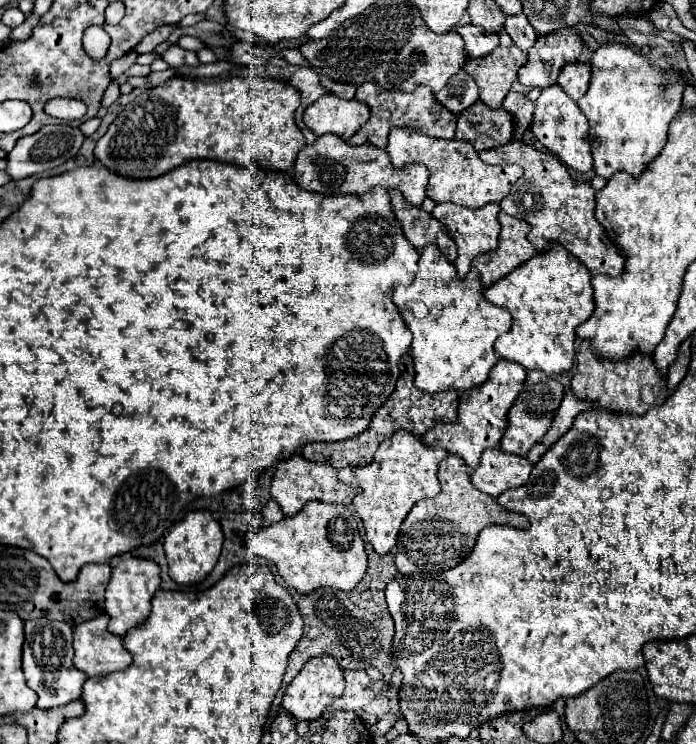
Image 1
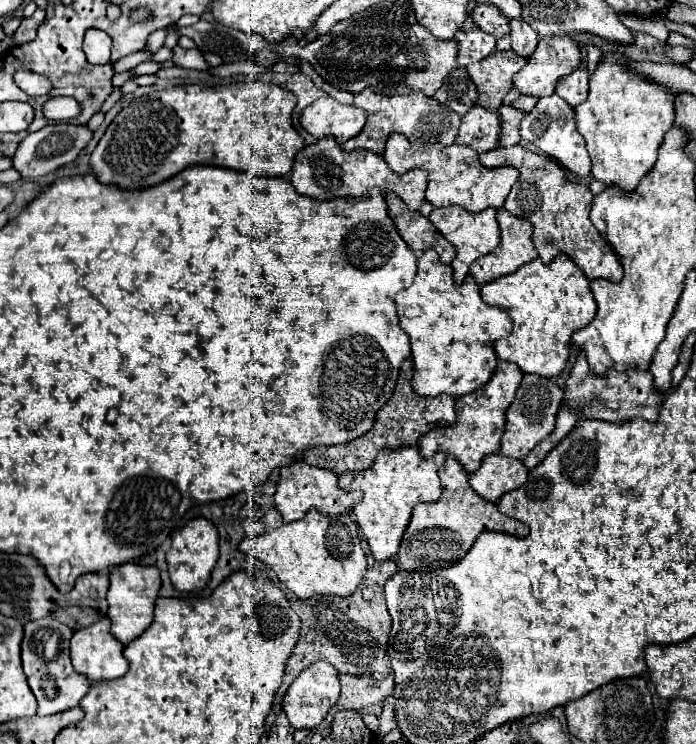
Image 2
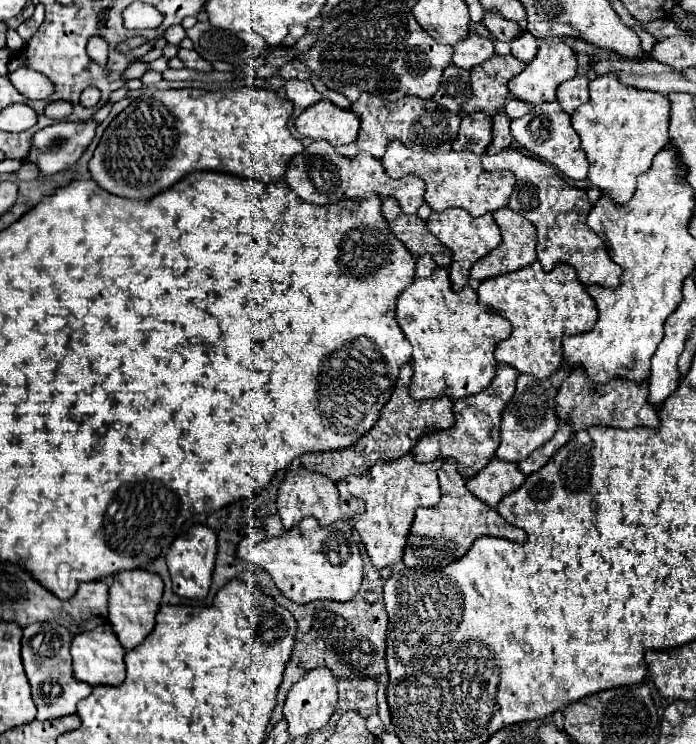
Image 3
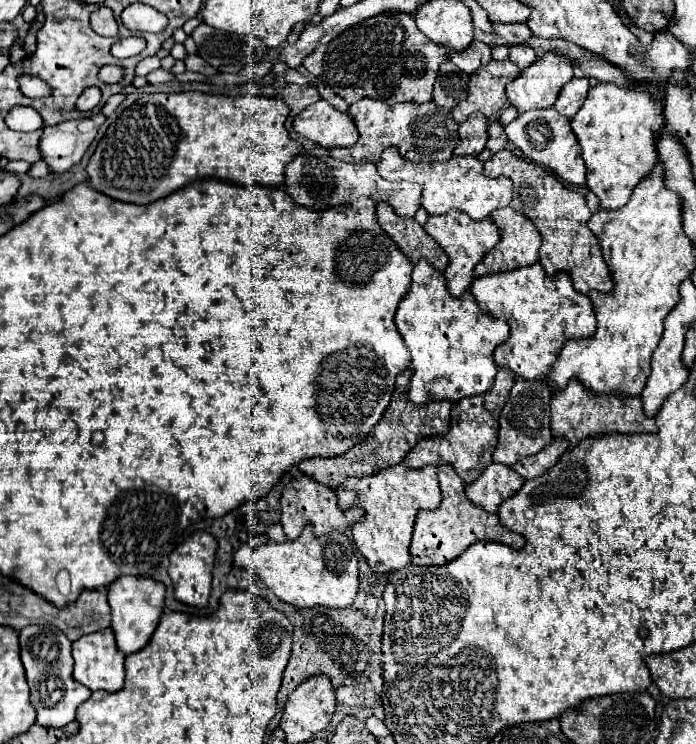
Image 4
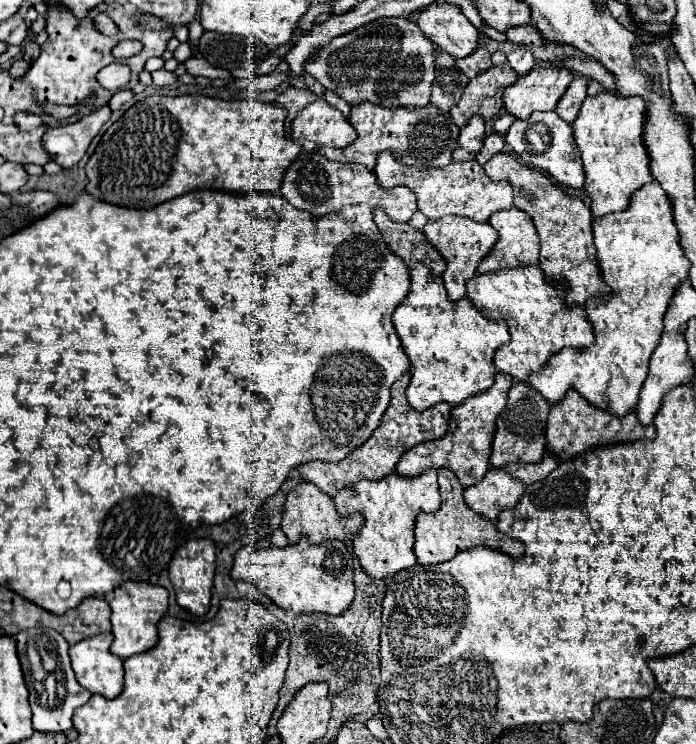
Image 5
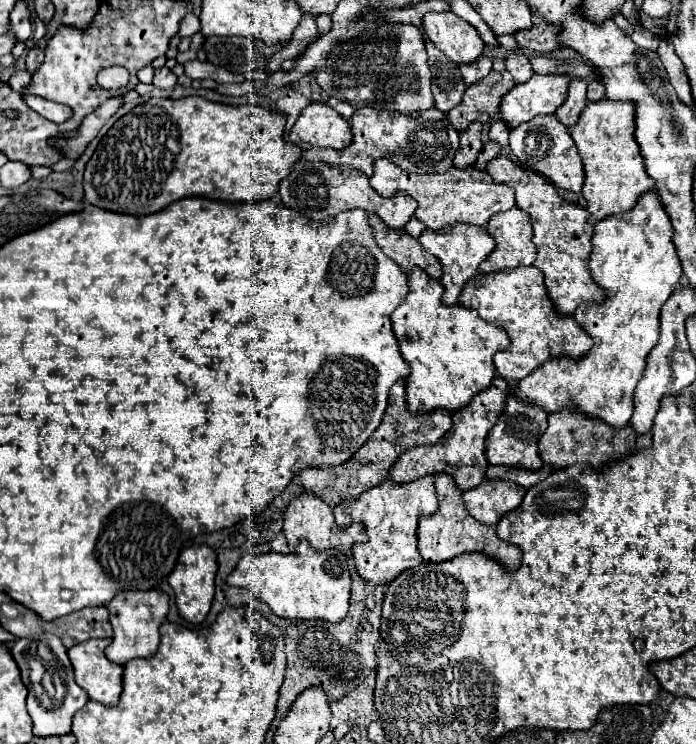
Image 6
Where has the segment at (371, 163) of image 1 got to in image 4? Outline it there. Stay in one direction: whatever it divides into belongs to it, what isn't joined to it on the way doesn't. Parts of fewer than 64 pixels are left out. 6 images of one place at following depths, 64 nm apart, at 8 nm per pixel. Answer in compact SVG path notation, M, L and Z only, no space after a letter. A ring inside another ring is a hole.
M326 148L314 150L316 154L298 154L284 172L284 190L298 204L312 210L328 210L332 206L350 204L360 198L372 198L374 202L386 202L402 218L412 218L420 208L420 186L410 182L388 182L376 174L376 164L354 162L346 164L330 158Z

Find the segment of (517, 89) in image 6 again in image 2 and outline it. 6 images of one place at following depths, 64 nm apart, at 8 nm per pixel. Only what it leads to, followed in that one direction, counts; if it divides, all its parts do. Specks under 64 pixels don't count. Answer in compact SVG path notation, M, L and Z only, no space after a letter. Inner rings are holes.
M550 36L550 38L542 38L532 54L532 58L528 58L528 64L514 74L512 84L526 96L550 96L554 94L556 82L568 74L572 74L576 68L580 66L580 46L568 38L568 36Z

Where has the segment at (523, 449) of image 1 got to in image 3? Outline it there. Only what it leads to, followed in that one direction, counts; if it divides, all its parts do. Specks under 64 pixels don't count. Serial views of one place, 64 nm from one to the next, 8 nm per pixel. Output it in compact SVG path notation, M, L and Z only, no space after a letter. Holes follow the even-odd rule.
M526 374L518 376L516 392L502 412L500 446L494 454L498 460L520 462L554 436L558 426L556 426L556 414L552 414L552 398L556 398L556 388L550 384L548 378L538 380L538 378L528 378Z

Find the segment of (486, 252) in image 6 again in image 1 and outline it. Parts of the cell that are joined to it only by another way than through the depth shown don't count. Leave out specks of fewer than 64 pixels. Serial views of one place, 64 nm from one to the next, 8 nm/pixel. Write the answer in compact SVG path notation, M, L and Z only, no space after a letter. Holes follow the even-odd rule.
M436 204L436 208L432 210L432 216L440 224L444 224L450 238L456 242L458 258L454 260L454 266L456 266L460 278L464 278L470 272L470 264L478 254L490 252L498 246L498 232L500 232L498 212L500 212L498 204L488 204L488 206L482 206L480 210L468 210L464 206L456 206L456 204Z

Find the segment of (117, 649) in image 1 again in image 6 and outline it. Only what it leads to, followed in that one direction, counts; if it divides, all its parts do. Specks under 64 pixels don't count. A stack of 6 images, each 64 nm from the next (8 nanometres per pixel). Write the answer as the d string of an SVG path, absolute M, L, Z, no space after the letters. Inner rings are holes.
M88 640L72 646L68 656L74 666L76 684L86 690L88 698L104 706L116 706L122 692L122 668L108 662L104 650L110 640Z

